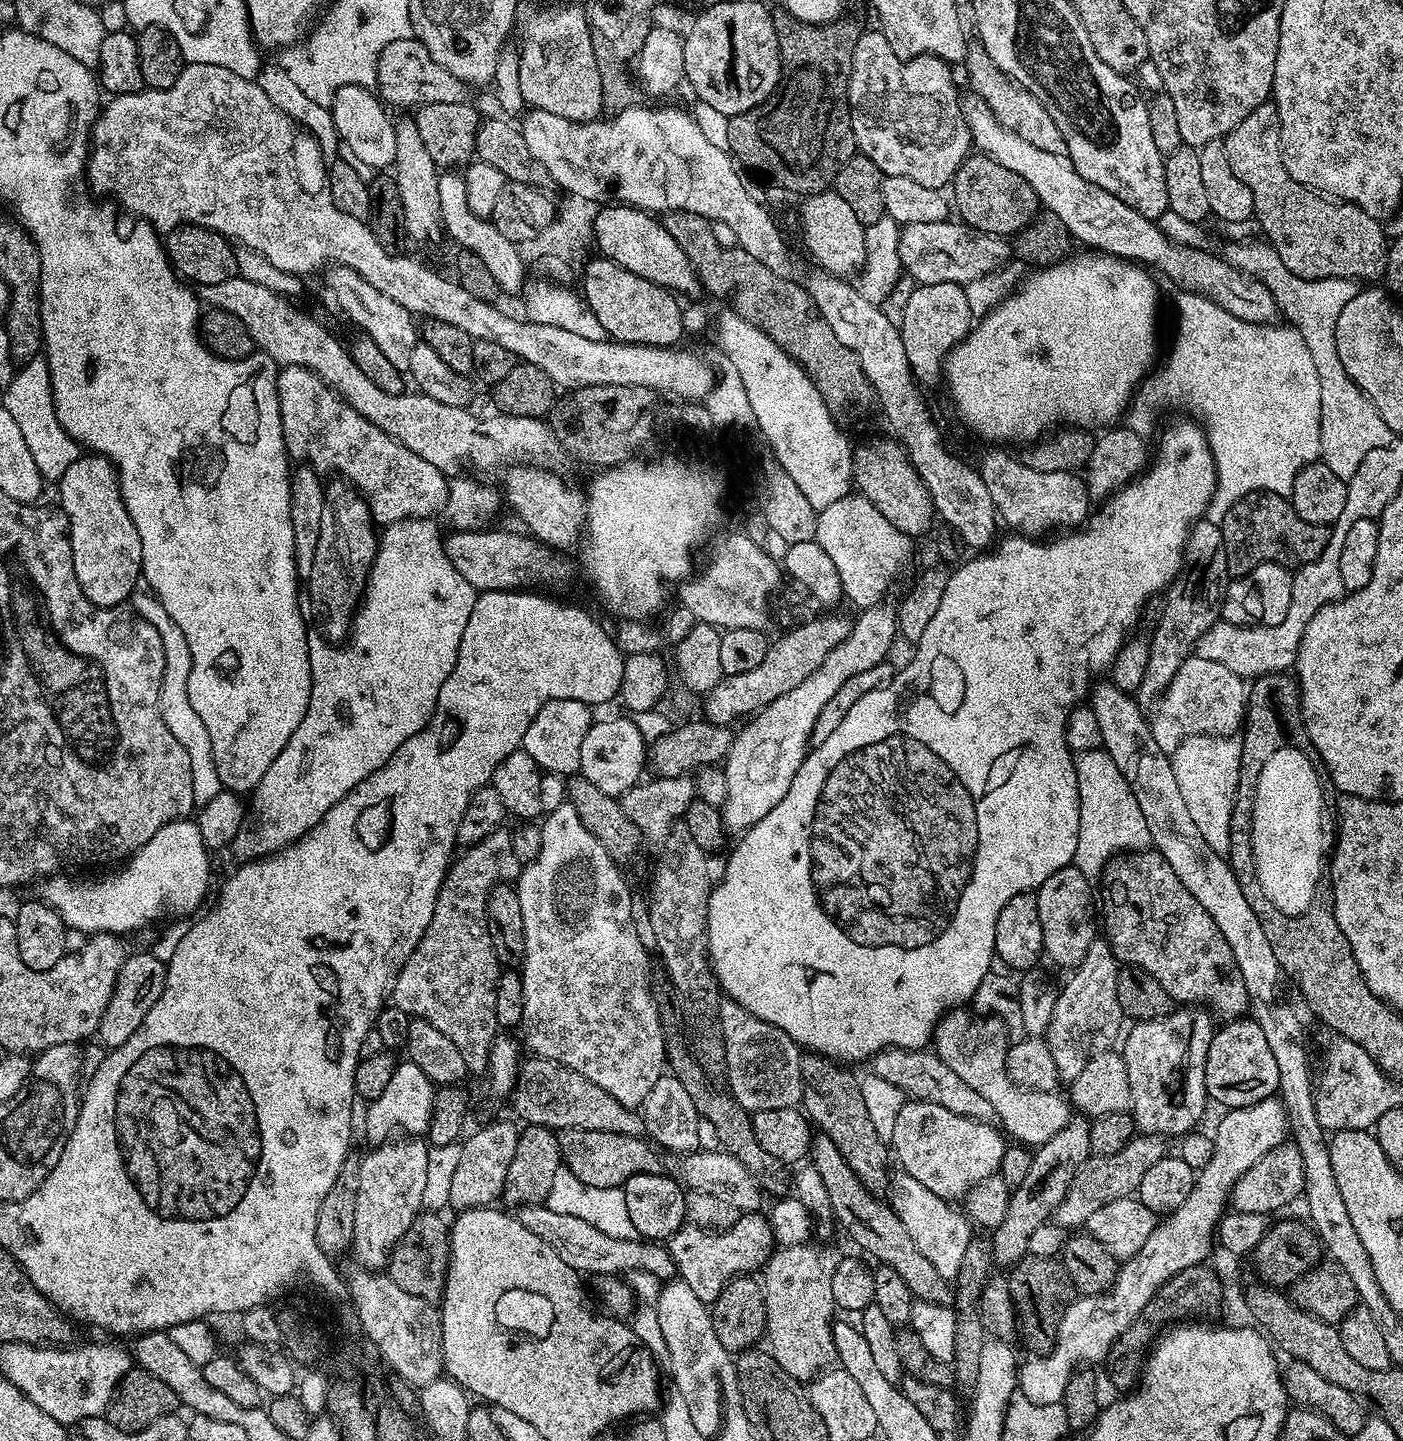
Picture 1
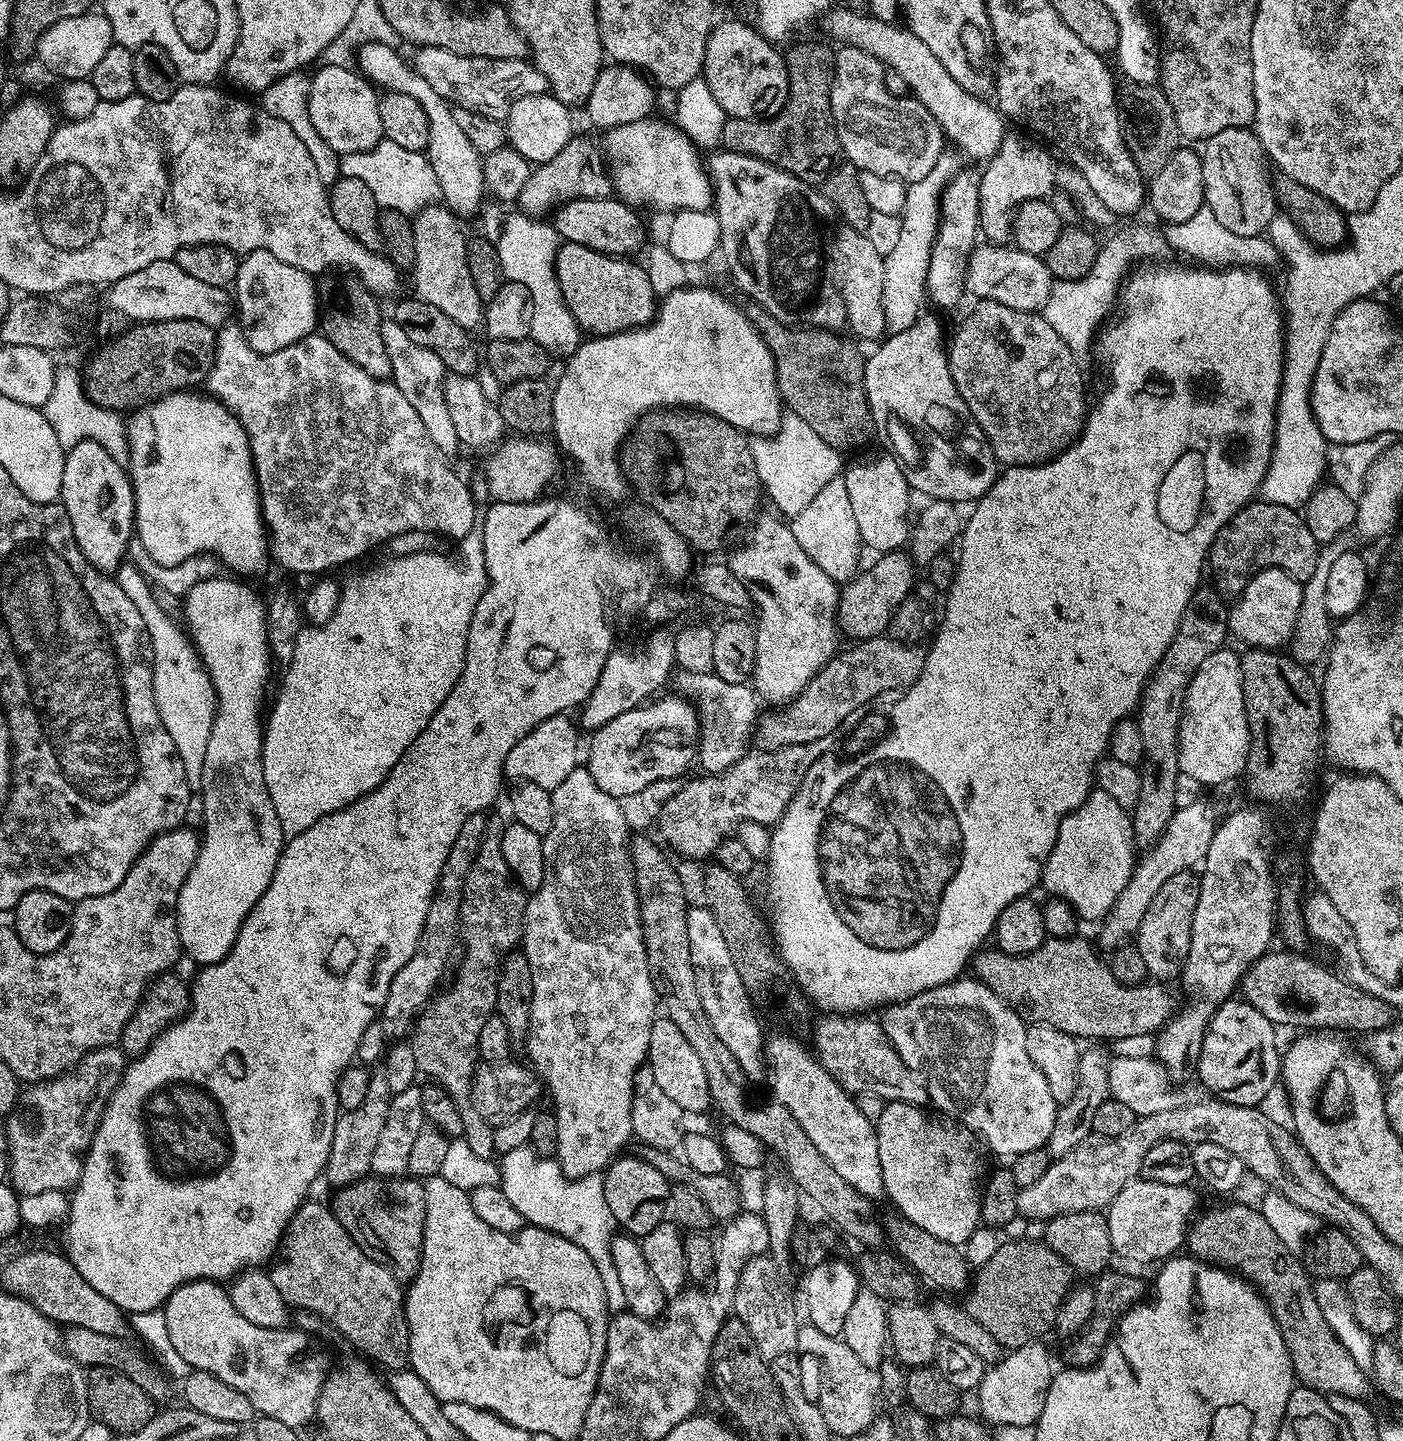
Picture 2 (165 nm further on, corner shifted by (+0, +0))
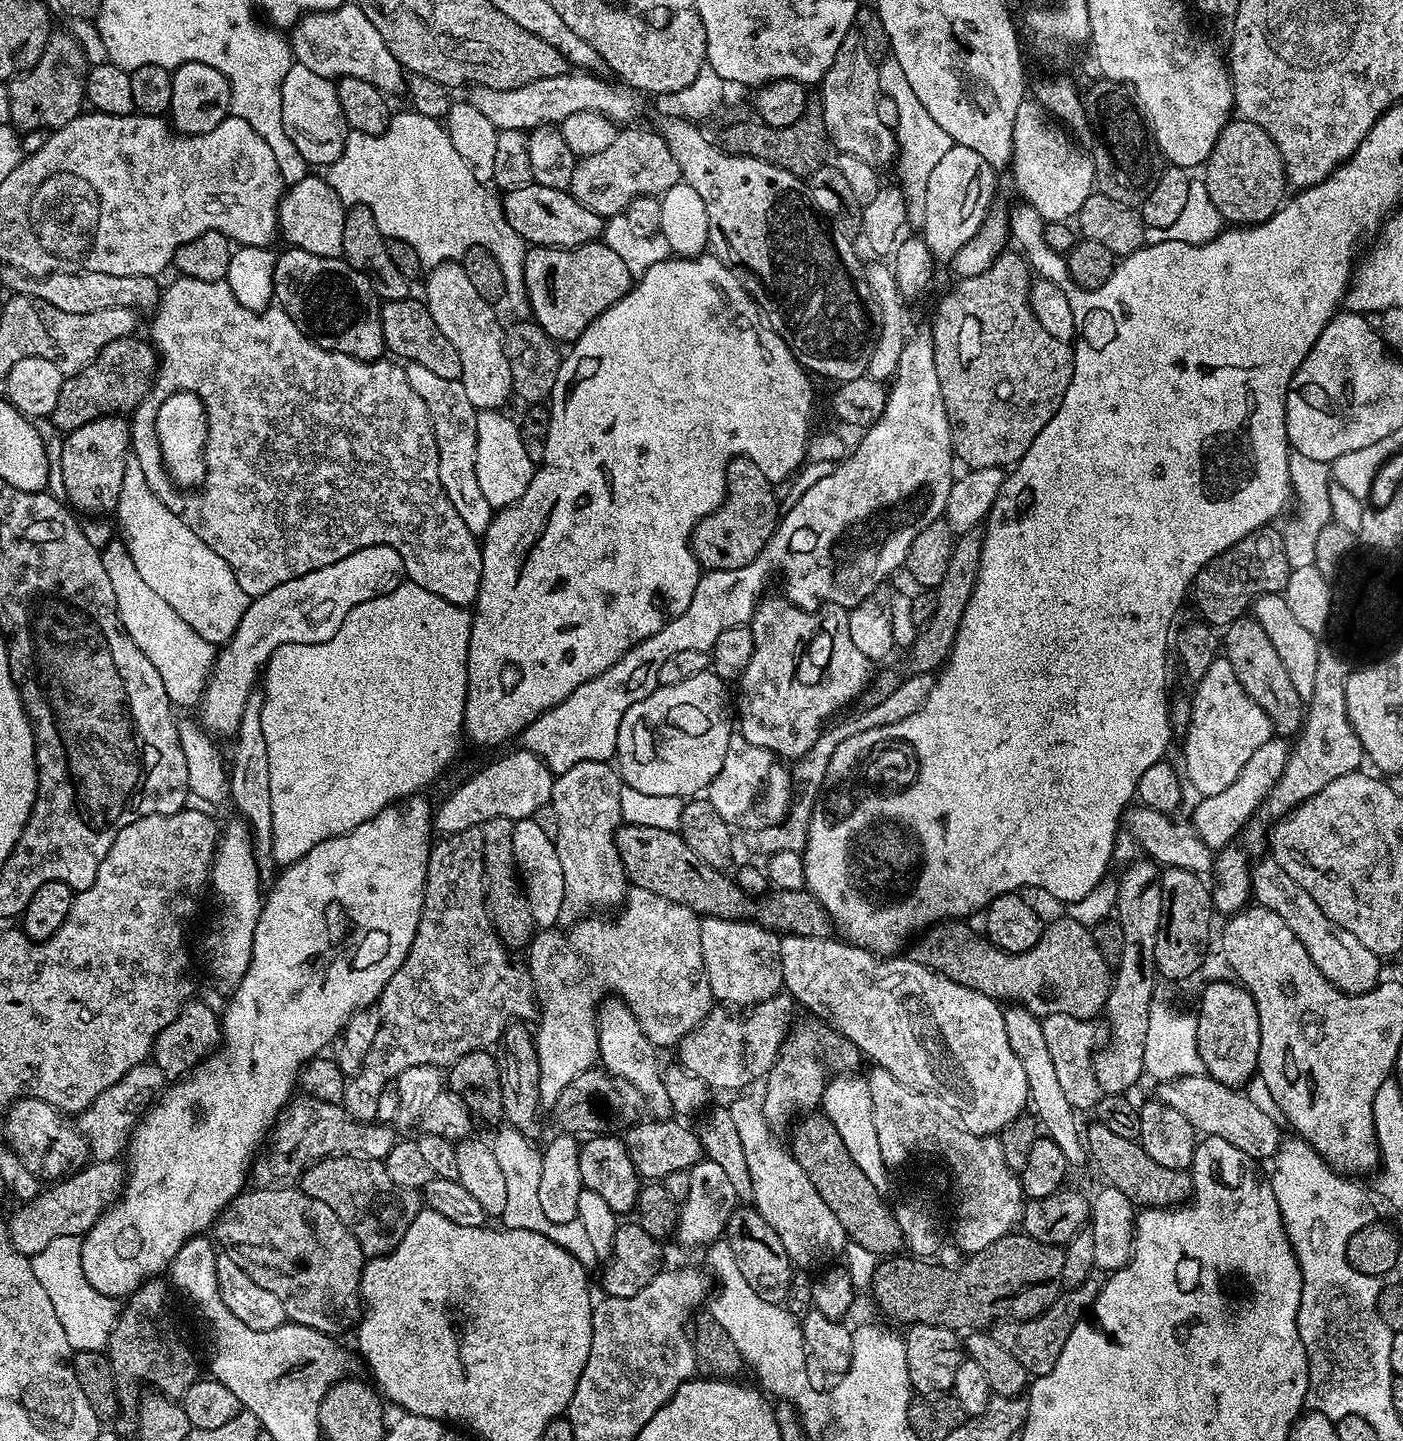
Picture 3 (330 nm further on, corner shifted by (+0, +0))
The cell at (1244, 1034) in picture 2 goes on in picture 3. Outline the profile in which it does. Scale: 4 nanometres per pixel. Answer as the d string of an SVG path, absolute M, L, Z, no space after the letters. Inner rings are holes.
M1216 980L1205 986L1200 996L1200 1012L1195 1013L1196 1041L1204 1072L1228 1088L1240 1090L1258 1072L1260 1027L1256 1003L1248 989L1228 980Z

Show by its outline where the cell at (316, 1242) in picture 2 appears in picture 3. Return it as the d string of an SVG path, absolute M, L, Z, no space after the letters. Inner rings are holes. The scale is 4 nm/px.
M253 1187L251 1191L241 1192L220 1213L214 1225L219 1251L246 1270L262 1290L270 1290L282 1302L284 1315L291 1323L332 1334L339 1324L359 1321L360 1276L366 1257L338 1214L326 1202L310 1198L299 1187L286 1190Z

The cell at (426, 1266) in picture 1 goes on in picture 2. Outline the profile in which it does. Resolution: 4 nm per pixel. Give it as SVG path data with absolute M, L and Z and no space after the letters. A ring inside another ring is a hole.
M369 1174L345 1188L335 1189L330 1211L346 1226L350 1238L374 1262L386 1266L390 1274L401 1282L411 1282L418 1274L424 1223L426 1222L426 1194L424 1185L415 1178L385 1179Z

